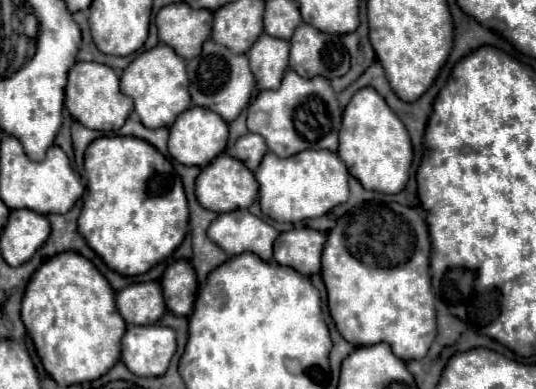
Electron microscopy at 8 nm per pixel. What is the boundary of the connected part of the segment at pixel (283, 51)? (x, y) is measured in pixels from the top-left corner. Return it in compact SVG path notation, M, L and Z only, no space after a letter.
M266 33L260 35L260 39L250 47L248 59L250 69L256 79L256 87L262 89L278 89L284 71L288 67L288 51L290 43L284 39L270 37Z

